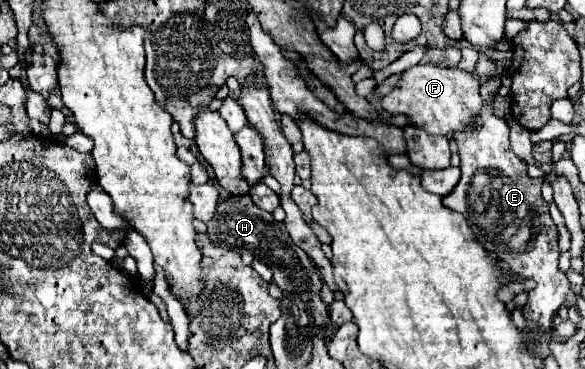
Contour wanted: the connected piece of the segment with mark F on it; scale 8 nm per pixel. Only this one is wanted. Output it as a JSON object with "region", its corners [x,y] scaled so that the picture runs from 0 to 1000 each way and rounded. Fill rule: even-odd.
{"region":[[[704,179],[687,201],[687,217],[677,244],[670,244],[653,271],[653,293],[667,314],[694,314],[697,336],[742,363],[773,363],[773,358],[800,358],[814,341],[814,314],[824,298],[824,260],[817,249],[817,217],[790,195],[786,184],[745,184],[732,179]]]}

